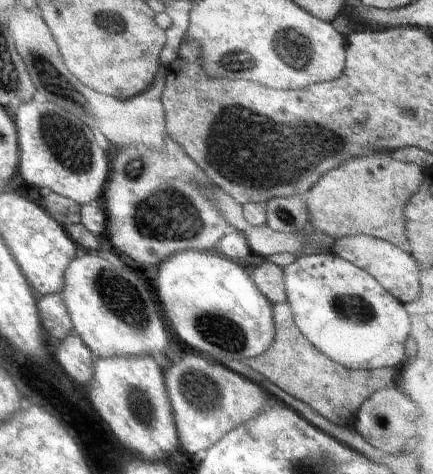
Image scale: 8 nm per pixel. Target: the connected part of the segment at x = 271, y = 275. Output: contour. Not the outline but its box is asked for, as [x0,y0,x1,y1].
[247,260,286,304]

